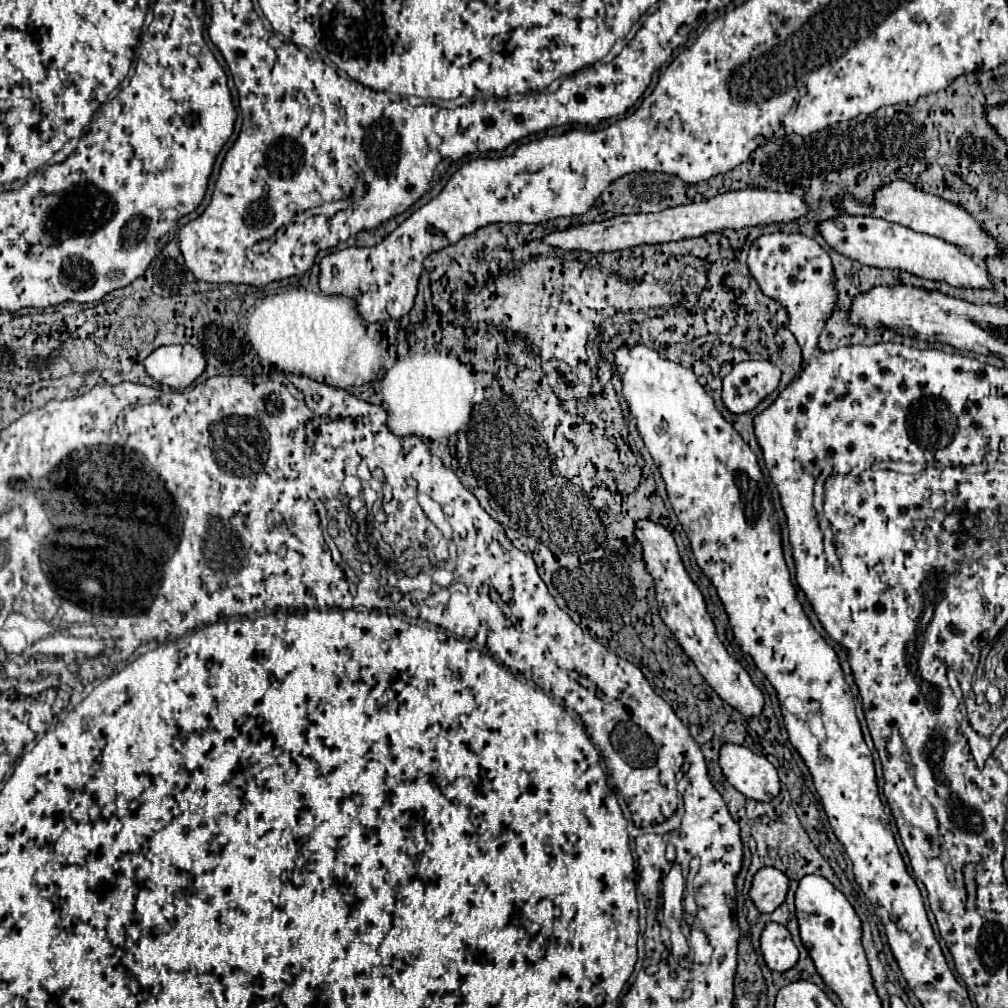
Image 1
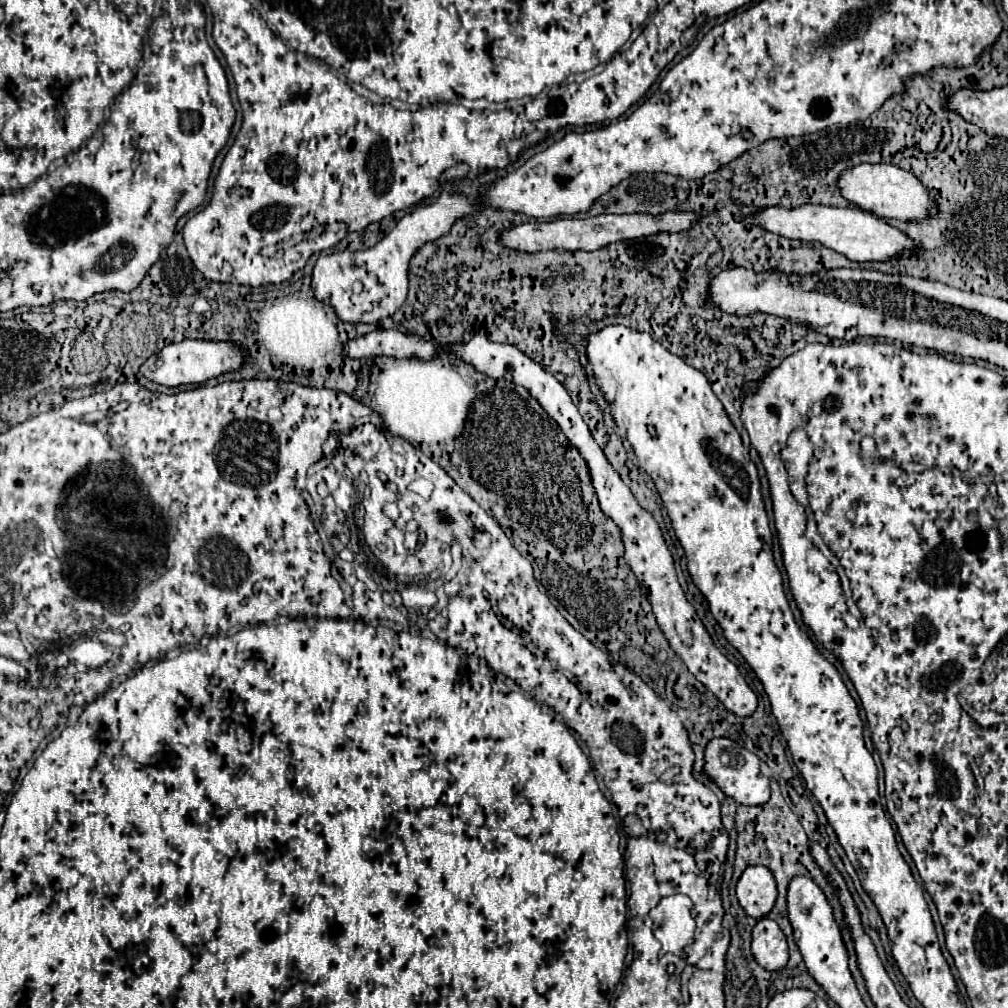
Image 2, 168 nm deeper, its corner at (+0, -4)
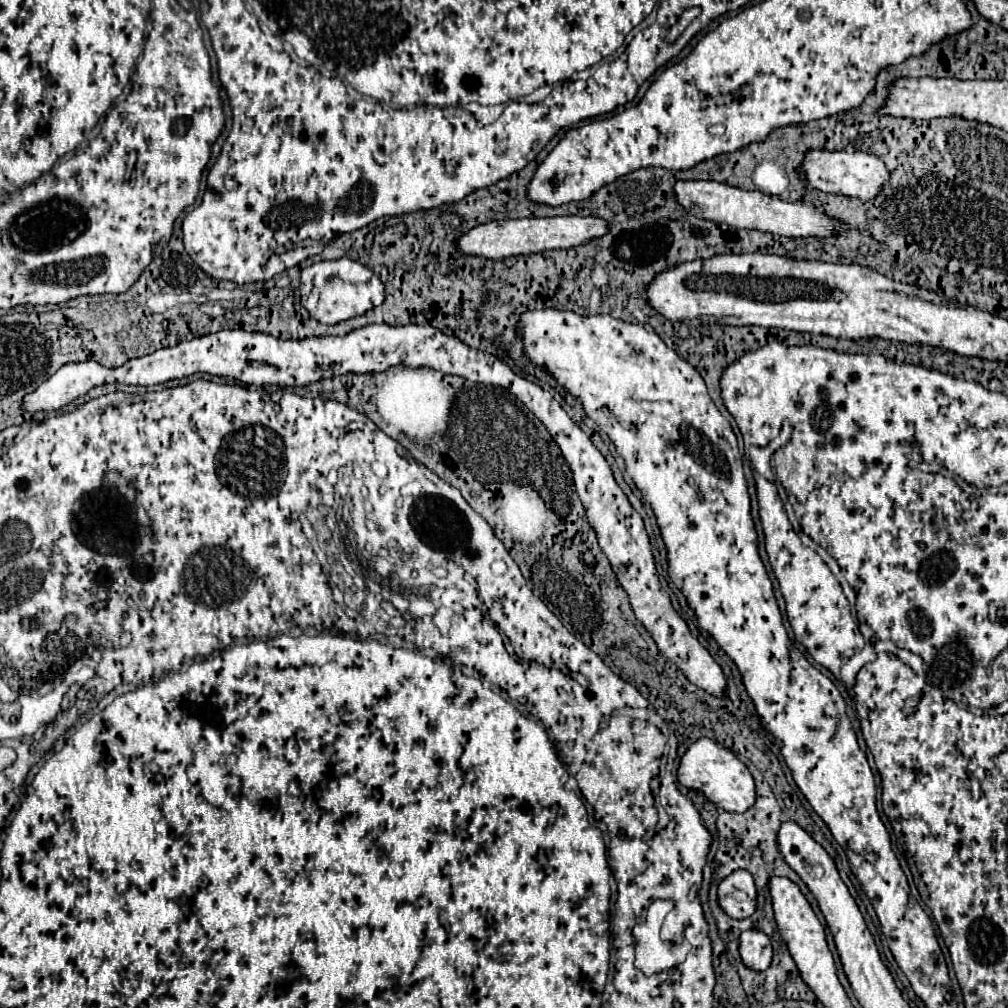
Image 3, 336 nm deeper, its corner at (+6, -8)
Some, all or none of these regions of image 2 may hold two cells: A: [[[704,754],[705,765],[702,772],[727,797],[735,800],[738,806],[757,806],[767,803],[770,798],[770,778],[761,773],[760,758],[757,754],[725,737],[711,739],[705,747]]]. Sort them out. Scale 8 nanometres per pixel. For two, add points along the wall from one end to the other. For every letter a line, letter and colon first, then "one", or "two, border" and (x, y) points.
A: one

